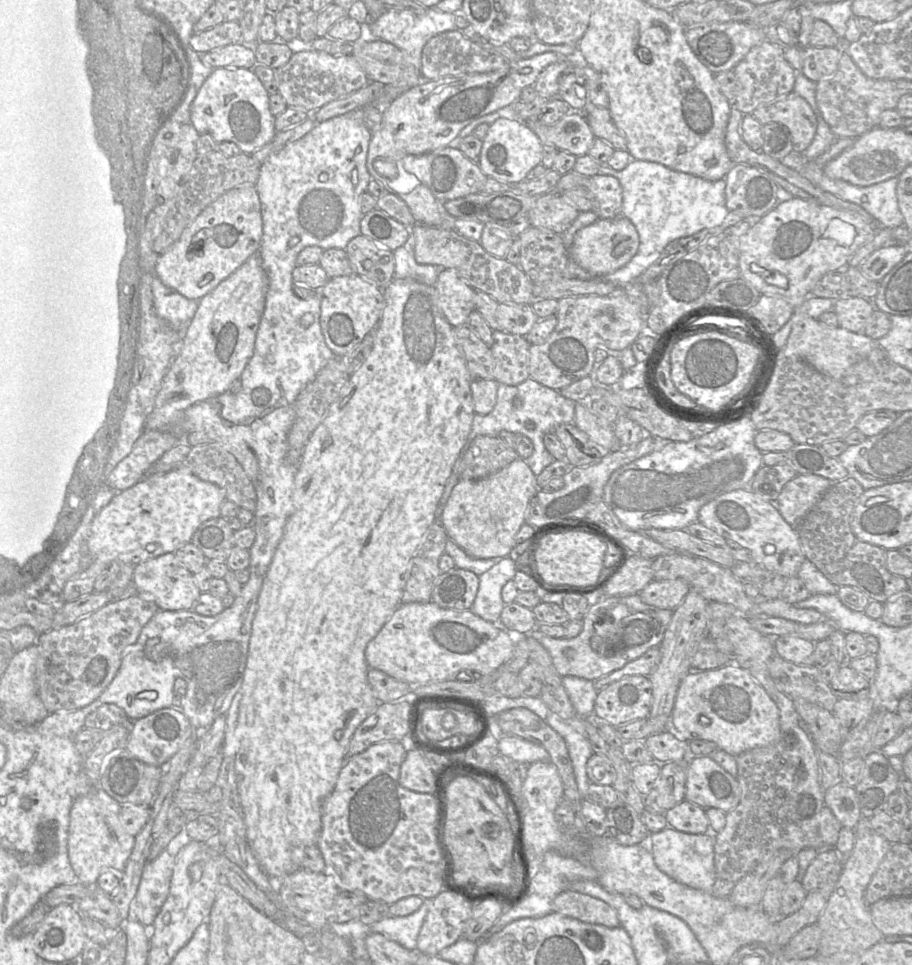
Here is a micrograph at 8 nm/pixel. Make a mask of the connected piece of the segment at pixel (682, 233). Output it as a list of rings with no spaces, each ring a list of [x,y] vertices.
[[[633,159],[620,171],[602,164],[597,175],[611,175],[619,180],[623,190],[620,216],[628,218],[636,227],[640,239],[638,252],[626,265],[604,277],[592,276],[570,259],[566,267],[566,278],[604,278],[618,288],[630,287],[633,281],[659,258],[670,242],[720,225],[729,212],[725,204],[725,179],[707,181],[672,170],[657,162],[637,159]]]

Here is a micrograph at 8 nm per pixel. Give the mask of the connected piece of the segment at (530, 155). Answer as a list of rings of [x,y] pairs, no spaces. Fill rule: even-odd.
[[[499,117],[490,124],[488,132],[483,139],[478,164],[488,178],[516,184],[526,180],[527,173],[538,164],[541,164],[543,145],[537,134],[525,123]]]

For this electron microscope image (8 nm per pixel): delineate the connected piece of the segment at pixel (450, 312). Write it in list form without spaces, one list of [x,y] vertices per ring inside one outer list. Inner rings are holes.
[[[444,269],[433,285],[437,293],[437,303],[442,314],[452,327],[465,326],[469,314],[475,310],[474,297],[476,290],[472,288],[454,269]]]

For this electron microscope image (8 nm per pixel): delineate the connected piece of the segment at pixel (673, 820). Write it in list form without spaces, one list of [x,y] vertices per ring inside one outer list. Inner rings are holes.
[[[683,800],[665,813],[667,826],[690,834],[709,832],[710,823],[706,810],[699,805]]]

